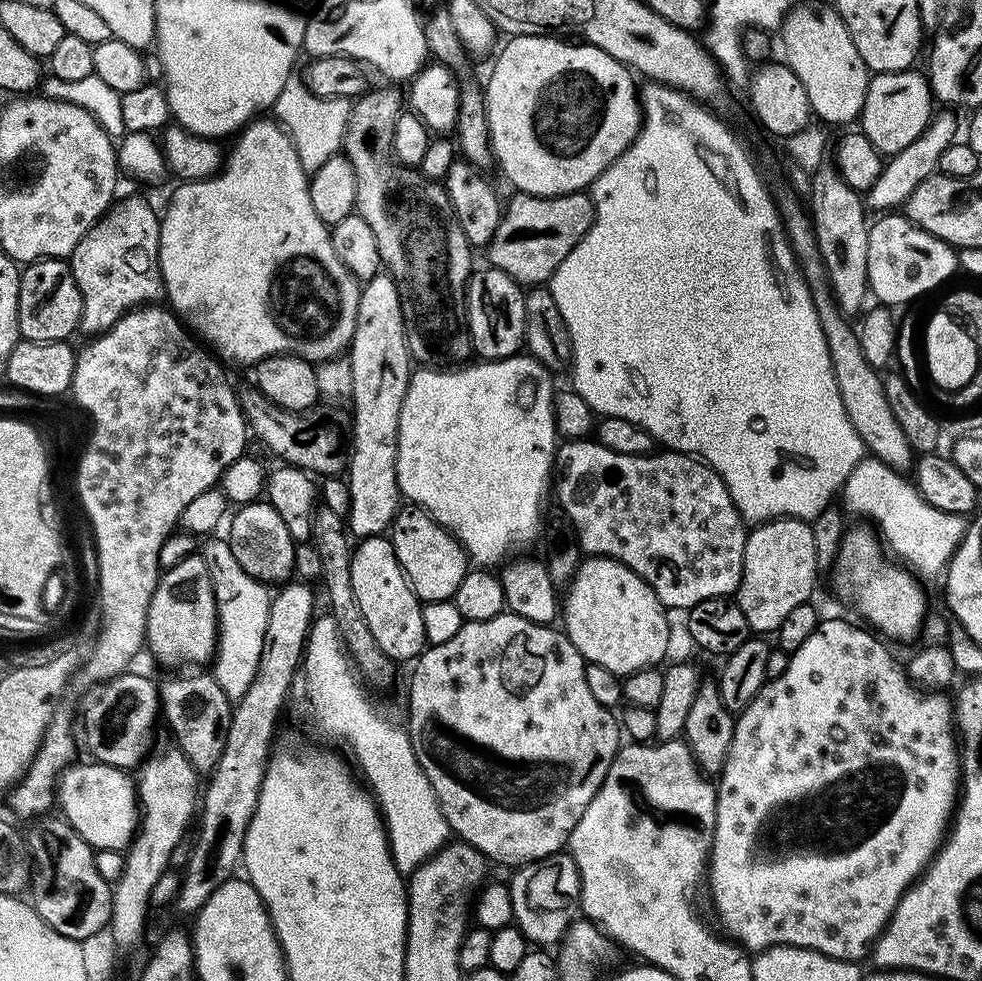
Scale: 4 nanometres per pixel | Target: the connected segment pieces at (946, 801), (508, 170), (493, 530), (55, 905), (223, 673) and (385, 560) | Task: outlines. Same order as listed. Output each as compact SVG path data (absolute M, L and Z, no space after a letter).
M821 619L820 625L798 646L798 650L791 653L786 666L786 674L782 678L774 678L767 681L754 694L750 706L746 706L735 717L734 738L730 742L728 757L724 763L724 771L718 777L718 787L716 789L716 825L712 831L712 850L708 858L708 871L706 873L706 888L712 891L712 904L716 907L716 912L720 915L720 920L724 923L724 928L729 937L735 940L741 948L749 953L764 952L768 948L774 948L777 944L786 944L790 948L812 948L815 952L826 954L835 960L850 960L860 962L869 955L870 949L876 943L876 939L882 934L882 930L892 917L892 911L898 906L902 894L916 883L921 872L928 867L932 857L936 855L950 824L950 817L958 803L958 789L962 784L962 756L958 751L958 736L954 731L954 704L951 699L947 700L944 692L929 692L922 688L917 688L908 678L908 674L903 663L900 664L888 653L888 648L883 639L875 631L861 626L859 623L851 624L848 620L828 620Z
M513 36L507 41L509 44L499 49L500 57L488 76L488 84L484 88L484 101L488 111L488 133L492 143L492 155L495 163L500 163L504 176L513 184L516 192L529 192L532 196L561 196L567 192L583 192L609 168L622 153L634 142L640 132L642 123L642 109L638 95L638 84L635 84L633 73L622 62L610 58L606 50L593 44L583 42L569 42L564 38L554 36Z
M517 354L515 356L507 356L504 360L490 360L487 362L476 362L480 364L472 364L473 362L465 363L463 366L452 366L456 368L448 369L448 368L424 368L428 366L420 366L420 369L413 371L411 373L410 379L408 381L408 389L406 390L406 398L402 402L402 410L400 411L400 421L398 422L398 446L396 447L396 485L400 487L401 497L409 505L422 508L425 512L428 513L432 519L437 520L439 524L443 526L443 528L447 528L449 532L452 533L453 536L459 540L460 544L464 548L464 551L468 553L469 557L473 561L476 560L477 565L480 566L496 566L492 564L497 564L497 566L503 565L505 561L509 559L508 551L511 548L516 548L519 544L532 544L536 540L536 535L539 532L542 532L542 517L545 515L546 507L544 508L544 499L547 496L550 496L550 481L554 476L554 461L556 459L556 450L557 445L553 444L539 444L539 440L552 440L557 439L558 433L556 431L556 410L554 407L554 387L552 388L552 376L553 373L549 368L542 362L538 362L534 359L534 357L527 354Z
M45 814L33 819L27 825L28 833L23 833L22 840L28 843L27 859L30 861L30 903L33 910L58 934L71 940L87 942L91 936L107 929L112 922L112 890L113 885L98 874L96 852L68 824L68 821L56 814Z
M227 539L212 540L202 548L204 560L212 574L212 589L216 599L216 622L218 639L214 657L214 675L218 686L229 698L246 694L254 674L258 670L258 658L262 654L264 635L268 625L270 592L261 581L255 580L234 558Z
M387 535L365 536L355 545L350 566L350 582L354 586L354 598L358 602L358 610L362 610L362 618L366 618L366 626L370 626L370 634L374 634L374 642L378 642L378 650L386 654L392 662L398 660L415 661L426 647L422 630L422 601L412 592L404 571L396 560L394 546Z

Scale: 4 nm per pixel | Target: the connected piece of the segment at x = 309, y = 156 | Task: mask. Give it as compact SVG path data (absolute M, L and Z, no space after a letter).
M293 72L288 76L282 93L273 104L272 112L275 119L292 137L292 143L305 172L309 174L316 172L319 166L339 153L351 105L349 97L322 99L321 96L315 95L305 86L304 79L299 73Z

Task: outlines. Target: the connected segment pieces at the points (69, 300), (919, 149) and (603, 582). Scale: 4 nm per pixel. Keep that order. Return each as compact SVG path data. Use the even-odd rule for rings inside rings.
M61 258L59 260L36 260L33 264L23 265L20 273L20 285L18 286L18 330L20 331L20 340L29 340L30 342L68 342L73 338L72 335L77 335L80 319L82 318L82 290L78 290L78 282L74 282L74 274L72 273L72 265L67 259Z
M952 110L940 111L933 115L924 127L924 133L914 142L910 142L906 150L887 157L884 169L878 174L878 182L874 182L874 186L870 186L870 190L866 193L866 204L871 211L873 208L876 214L884 214L889 210L899 209L896 208L899 204L900 207L907 205L910 194L918 190L920 183L926 182L926 178L937 175L942 150L946 150L946 146L957 143L958 140L956 136L957 113Z
M608 556L581 559L580 567L576 569L572 583L568 585L562 600L562 628L568 641L582 653L587 663L606 666L606 670L621 678L661 663L659 660L668 652L667 615L669 616L669 613L654 594L652 587L638 574L634 574L634 570L617 560L611 560Z

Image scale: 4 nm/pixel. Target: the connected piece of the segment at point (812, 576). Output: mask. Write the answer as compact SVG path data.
M777 516L775 520L757 523L749 531L742 562L742 582L734 599L742 606L742 614L746 614L746 622L750 622L753 633L775 633L795 607L813 599L812 587L816 584L820 556L816 553L816 532L812 527L806 520Z

